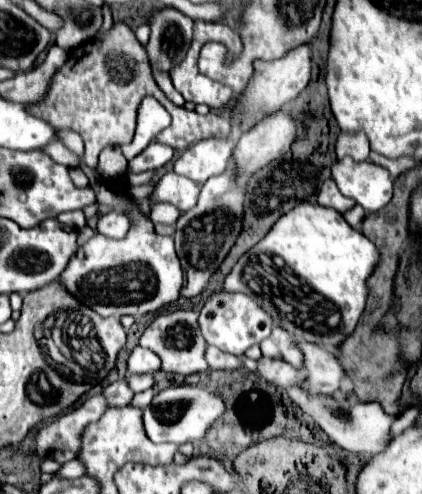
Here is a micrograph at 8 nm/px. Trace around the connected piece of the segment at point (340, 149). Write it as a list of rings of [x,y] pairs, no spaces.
[[[340,132],[338,140],[336,140],[336,156],[344,158],[350,156],[356,162],[362,162],[368,158],[370,146],[368,146],[368,138],[364,136],[364,132],[354,134],[354,132]]]

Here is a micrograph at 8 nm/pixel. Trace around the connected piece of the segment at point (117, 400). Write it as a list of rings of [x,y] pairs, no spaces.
[[[116,380],[116,382],[108,384],[108,386],[102,390],[102,396],[108,400],[108,406],[120,408],[120,406],[128,406],[128,402],[130,402],[132,396],[134,396],[134,392],[126,386],[124,380]]]

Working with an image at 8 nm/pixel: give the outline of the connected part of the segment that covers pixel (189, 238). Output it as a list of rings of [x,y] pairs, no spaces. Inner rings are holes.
[[[228,168],[224,174],[210,178],[200,192],[200,198],[196,206],[176,220],[176,252],[182,264],[182,270],[186,274],[186,284],[182,288],[184,298],[198,296],[210,276],[218,270],[222,260],[226,258],[228,250],[234,246],[240,230],[242,230],[242,212],[244,212],[244,182],[238,182],[234,178],[234,170]]]

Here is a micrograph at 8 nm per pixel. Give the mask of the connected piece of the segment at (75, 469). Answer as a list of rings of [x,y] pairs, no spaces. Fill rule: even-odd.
[[[72,460],[72,462],[66,462],[60,466],[58,472],[54,472],[56,478],[78,478],[78,476],[84,476],[86,474],[86,468],[82,462],[78,460]]]

